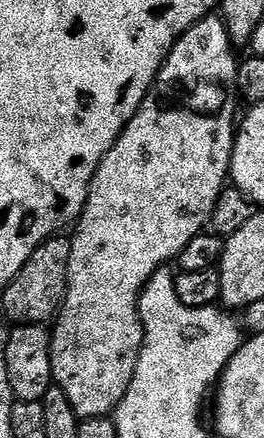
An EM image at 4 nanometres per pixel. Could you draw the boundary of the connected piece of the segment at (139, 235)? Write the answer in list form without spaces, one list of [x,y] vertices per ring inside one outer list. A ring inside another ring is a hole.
[[[208,16],[199,21],[197,25],[193,28],[189,28],[189,32],[185,32],[177,40],[177,44],[169,52],[167,61],[163,63],[162,68],[159,70],[159,76],[155,80],[154,86],[151,87],[151,93],[148,94],[146,100],[143,101],[142,106],[139,107],[139,111],[131,117],[129,124],[121,132],[119,139],[113,144],[113,148],[109,148],[109,152],[101,160],[99,165],[99,171],[95,173],[95,178],[92,180],[91,185],[87,192],[87,206],[83,209],[82,214],[79,215],[77,219],[77,225],[74,227],[75,238],[70,239],[71,251],[69,252],[69,276],[67,277],[67,295],[63,301],[62,308],[59,309],[57,317],[54,319],[53,327],[50,331],[51,335],[51,376],[54,385],[61,388],[61,392],[65,392],[65,396],[69,399],[69,404],[72,405],[73,412],[76,414],[77,418],[82,420],[85,418],[106,418],[108,416],[114,415],[115,409],[121,404],[121,400],[125,396],[125,392],[129,392],[129,384],[133,380],[133,372],[137,368],[137,360],[139,359],[139,353],[143,347],[143,321],[139,315],[139,297],[141,292],[145,288],[145,284],[151,279],[157,271],[164,269],[168,264],[174,263],[178,259],[179,254],[185,248],[185,244],[189,244],[189,240],[193,240],[193,236],[204,233],[208,229],[209,223],[211,221],[211,216],[213,214],[213,208],[218,204],[219,197],[222,196],[225,187],[229,182],[229,175],[231,172],[231,157],[233,156],[233,148],[235,147],[235,135],[237,133],[237,114],[235,118],[235,98],[237,99],[237,87],[239,84],[239,62],[237,57],[235,58],[235,53],[237,53],[236,47],[233,45],[231,37],[227,35],[227,29],[223,23],[222,17],[219,16]]]

